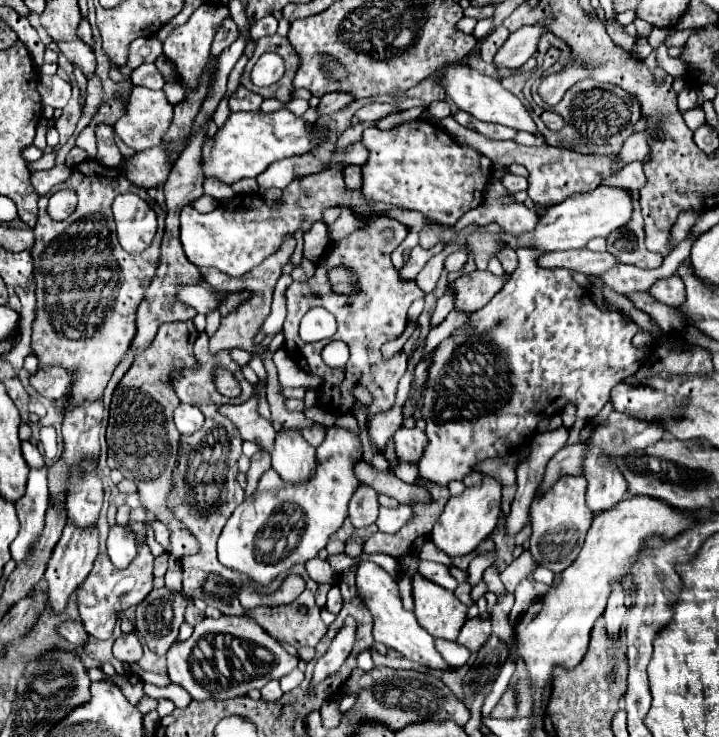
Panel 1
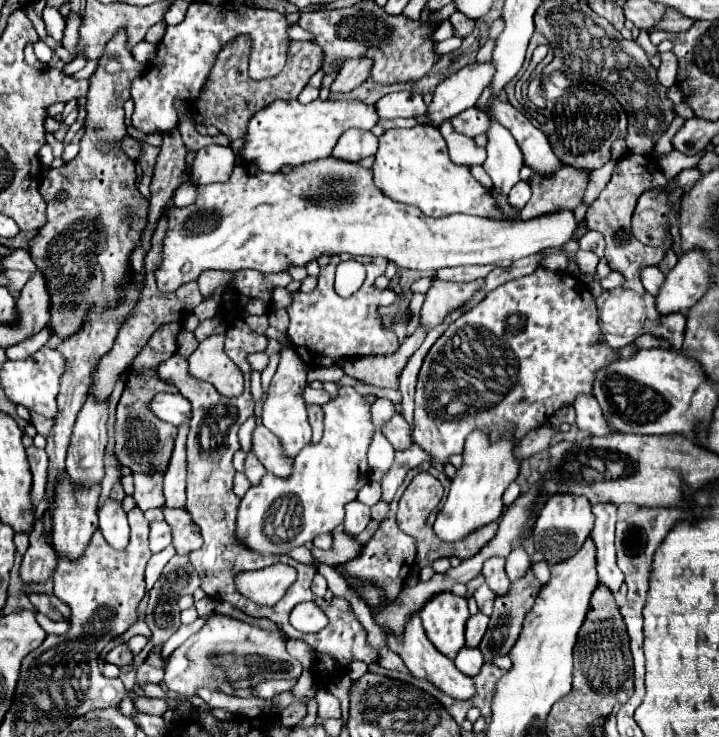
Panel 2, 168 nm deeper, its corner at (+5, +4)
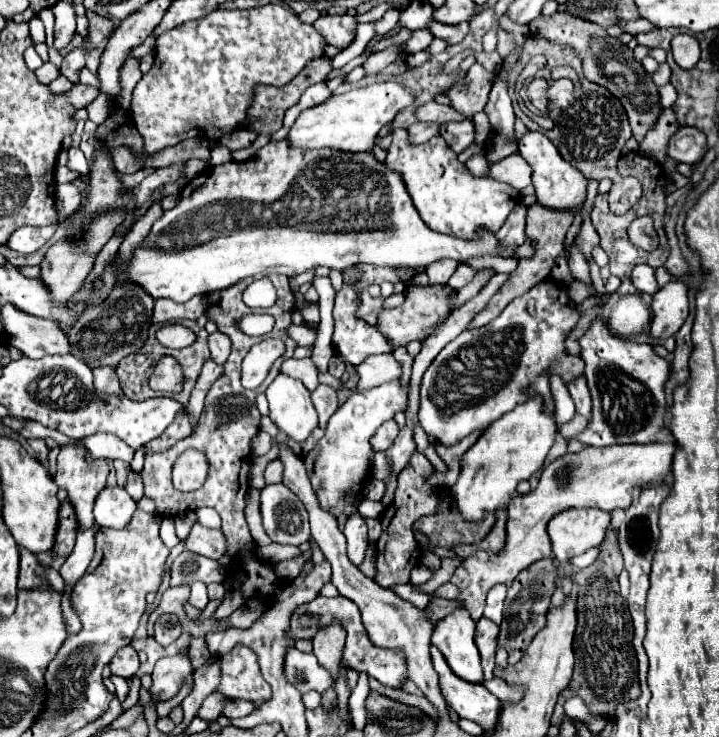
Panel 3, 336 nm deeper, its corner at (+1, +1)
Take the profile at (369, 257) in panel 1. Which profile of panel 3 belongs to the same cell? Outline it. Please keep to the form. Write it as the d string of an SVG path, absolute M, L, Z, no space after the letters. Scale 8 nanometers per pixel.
M357 266L345 268L343 270L343 286L335 294L335 308L333 308L333 318L335 318L335 330L333 330L333 348L347 360L347 362L363 362L371 354L383 354L391 352L389 340L377 330L377 326L367 324L357 316L359 310L359 292L355 288L357 280L361 278L361 270Z

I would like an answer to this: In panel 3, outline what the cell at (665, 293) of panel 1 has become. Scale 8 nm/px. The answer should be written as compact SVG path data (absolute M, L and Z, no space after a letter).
M645 264L633 268L631 282L635 284L635 288L639 292L645 292L645 294L655 294L659 290L657 280L655 280L655 270L651 266L645 266Z

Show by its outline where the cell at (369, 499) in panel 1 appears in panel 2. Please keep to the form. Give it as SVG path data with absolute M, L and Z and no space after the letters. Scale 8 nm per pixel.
M353 501L349 503L349 507L345 507L345 523L343 523L345 529L343 531L347 535L359 535L367 527L369 521L371 521L371 509L359 501Z

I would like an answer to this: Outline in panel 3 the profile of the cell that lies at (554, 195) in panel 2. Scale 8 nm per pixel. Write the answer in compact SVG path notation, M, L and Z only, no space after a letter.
M535 202L535 204L529 206L529 210L527 210L527 230L525 230L525 234L527 234L529 238L537 240L535 256L533 256L533 258L527 258L527 260L519 260L519 266L517 266L515 272L511 272L507 284L499 290L499 294L495 294L495 296L491 298L489 306L487 306L481 314L477 314L477 318L469 324L469 328L479 328L479 326L485 326L485 324L493 322L493 320L501 314L501 310L503 310L513 298L525 294L525 292L531 290L535 284L539 284L539 282L543 282L545 278L549 278L551 268L553 268L553 264L555 264L555 258L563 252L565 234L567 234L567 230L569 230L571 224L573 224L573 214L571 214L571 210L547 210L547 208L541 206L539 202Z

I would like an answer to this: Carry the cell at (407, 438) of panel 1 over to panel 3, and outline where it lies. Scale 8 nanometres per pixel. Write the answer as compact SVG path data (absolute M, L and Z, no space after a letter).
M389 420L389 422L385 422L385 424L375 432L375 436L371 438L371 444L373 444L373 448L375 448L377 452L379 452L379 450L387 450L389 446L393 446L397 434L399 434L397 422L395 422L395 420Z

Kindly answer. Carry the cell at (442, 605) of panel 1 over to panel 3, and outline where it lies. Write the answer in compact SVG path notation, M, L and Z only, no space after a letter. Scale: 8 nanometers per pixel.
M465 608L451 612L435 624L431 644L439 648L451 670L467 682L483 682L481 660L473 642L475 622Z

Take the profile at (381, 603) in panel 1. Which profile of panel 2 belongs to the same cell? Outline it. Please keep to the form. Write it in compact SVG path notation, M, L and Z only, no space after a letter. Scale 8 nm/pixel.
M413 615L413 619L409 619L409 631L405 633L405 639L397 639L397 643L393 643L391 649L403 659L403 663L409 667L409 671L411 671L415 677L433 683L437 689L441 689L445 695L453 697L455 701L467 701L467 699L471 699L471 697L475 695L473 679L467 677L467 675L463 675L463 673L455 667L455 663L453 663L449 657L441 655L441 653L429 643L429 639L427 639L427 635L425 635L425 631L423 631L421 619L419 619L417 615Z

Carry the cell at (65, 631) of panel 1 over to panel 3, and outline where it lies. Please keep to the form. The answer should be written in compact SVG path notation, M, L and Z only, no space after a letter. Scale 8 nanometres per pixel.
M21 548L21 572L19 572L19 588L23 590L41 590L41 588L51 588L59 594L63 594L65 590L65 582L59 576L59 572L45 568L37 562L37 558Z

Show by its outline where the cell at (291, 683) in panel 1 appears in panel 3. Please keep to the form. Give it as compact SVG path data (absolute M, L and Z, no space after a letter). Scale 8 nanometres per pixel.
M231 700L231 702L223 708L223 714L225 714L225 716L229 716L229 718L241 718L241 716L251 714L255 708L257 708L257 704L253 704L253 702Z

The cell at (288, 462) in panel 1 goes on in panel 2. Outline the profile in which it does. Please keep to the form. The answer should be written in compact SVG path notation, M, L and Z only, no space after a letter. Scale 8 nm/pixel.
M291 347L283 349L281 363L267 389L267 399L263 401L263 425L281 439L283 451L285 455L289 455L289 459L295 459L297 453L311 441L311 427L307 421L307 409L303 401L303 389L307 387L307 371L309 369L297 355L297 351L293 351Z

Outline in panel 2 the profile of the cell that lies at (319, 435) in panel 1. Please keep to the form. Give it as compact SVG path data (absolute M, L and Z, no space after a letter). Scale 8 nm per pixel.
M307 405L309 413L309 423L313 427L313 443L317 443L323 435L323 409L321 405Z

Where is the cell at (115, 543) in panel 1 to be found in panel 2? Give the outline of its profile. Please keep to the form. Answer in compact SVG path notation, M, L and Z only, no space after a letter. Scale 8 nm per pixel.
M105 499L99 507L99 529L103 531L107 543L111 547L127 547L129 543L129 523L127 513L123 511L123 503L115 499Z

